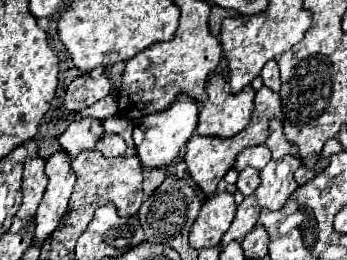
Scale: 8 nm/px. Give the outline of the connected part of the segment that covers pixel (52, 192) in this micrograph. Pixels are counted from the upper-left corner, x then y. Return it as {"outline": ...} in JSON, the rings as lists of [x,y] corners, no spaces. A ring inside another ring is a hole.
{"outline":[[[55,152],[45,166],[45,174],[49,178],[47,190],[35,214],[35,240],[33,244],[43,244],[53,230],[59,226],[63,218],[69,196],[75,186],[75,174],[71,170],[71,160],[65,152]]]}

